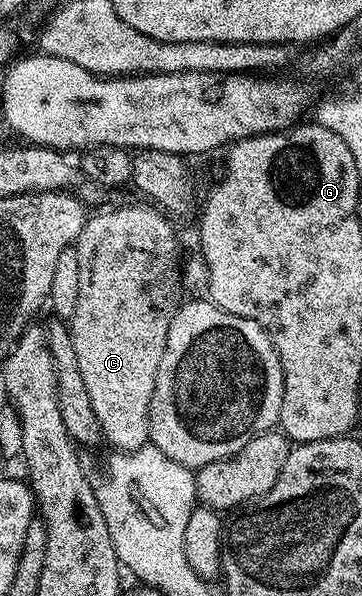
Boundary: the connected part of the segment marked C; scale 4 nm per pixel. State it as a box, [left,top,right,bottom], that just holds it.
[70,204,186,452]

